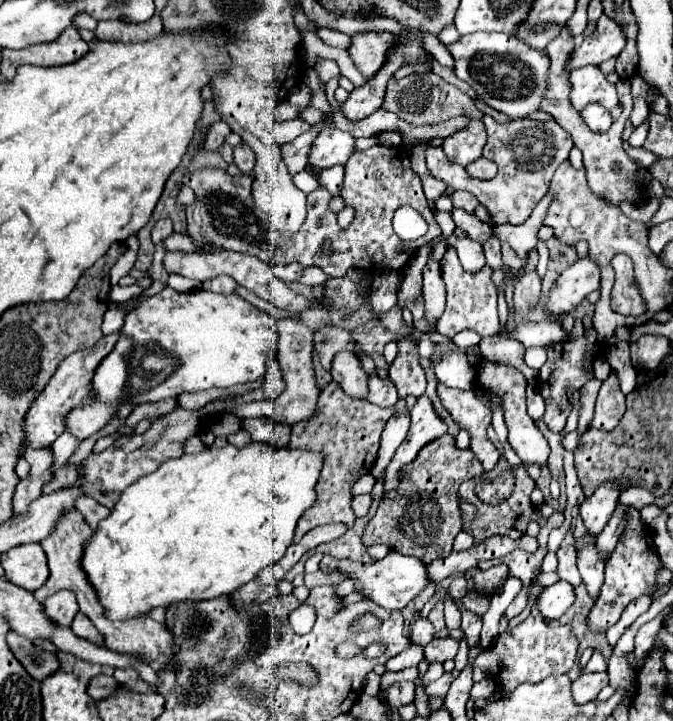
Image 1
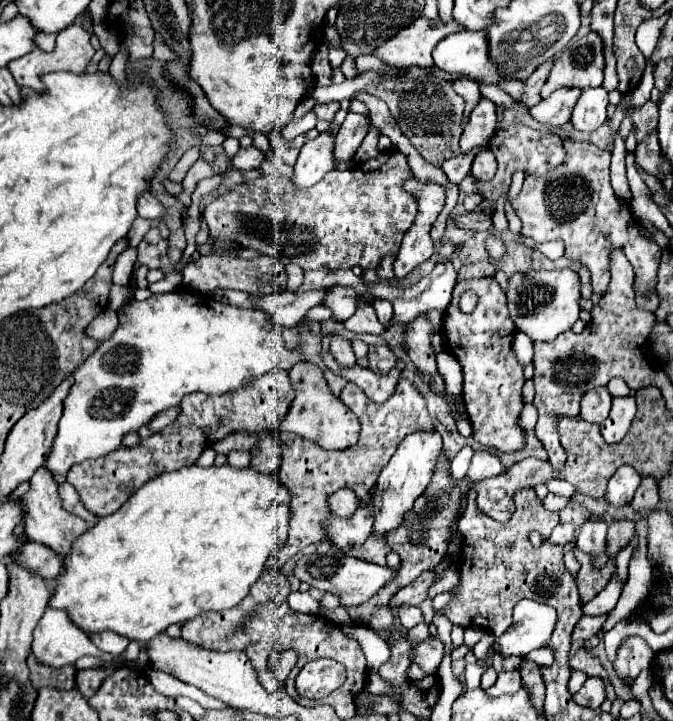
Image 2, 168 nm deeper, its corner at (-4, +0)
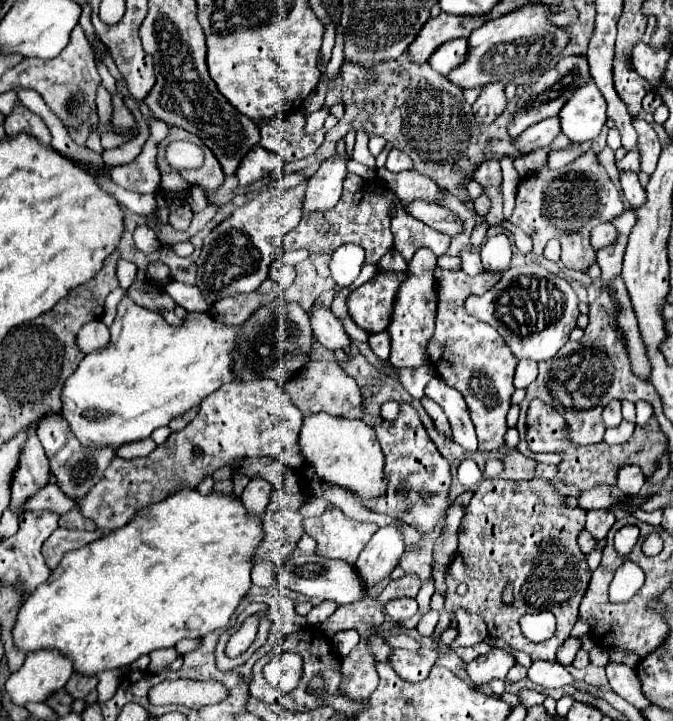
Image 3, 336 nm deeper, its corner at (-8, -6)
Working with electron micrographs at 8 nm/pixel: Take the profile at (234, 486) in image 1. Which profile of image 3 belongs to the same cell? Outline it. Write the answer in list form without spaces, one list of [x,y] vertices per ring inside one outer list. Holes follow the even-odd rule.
[[[180,489],[172,495],[168,495],[164,501],[152,503],[152,505],[140,509],[132,517],[132,521],[128,525],[120,527],[118,531],[110,531],[106,537],[100,537],[94,543],[90,543],[78,551],[66,553],[64,559],[60,561],[60,565],[52,571],[50,579],[46,579],[46,583],[42,583],[20,607],[16,625],[12,629],[14,643],[16,643],[16,647],[20,647],[26,653],[36,651],[36,649],[44,649],[44,647],[56,647],[74,661],[74,667],[78,673],[96,675],[104,669],[118,669],[118,667],[130,665],[144,653],[152,653],[152,651],[162,649],[162,647],[174,647],[180,639],[198,639],[214,629],[228,627],[228,621],[234,615],[236,607],[240,605],[240,601],[244,599],[244,595],[252,587],[252,581],[250,581],[252,571],[250,569],[254,567],[256,549],[260,547],[262,541],[264,541],[262,519],[260,519],[260,515],[250,515],[246,511],[246,507],[240,503],[240,497],[218,493],[218,491],[202,495],[198,489]]]

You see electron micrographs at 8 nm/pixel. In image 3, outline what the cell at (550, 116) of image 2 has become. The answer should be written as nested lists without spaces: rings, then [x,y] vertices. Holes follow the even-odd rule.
[[[558,117],[544,119],[532,127],[528,127],[520,137],[518,137],[518,147],[522,153],[530,153],[540,147],[550,147],[550,143],[560,135],[560,121]]]

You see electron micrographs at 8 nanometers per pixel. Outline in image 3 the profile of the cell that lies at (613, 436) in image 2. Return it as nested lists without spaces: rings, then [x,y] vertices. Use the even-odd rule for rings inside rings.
[[[622,421],[618,427],[614,427],[614,429],[606,429],[604,441],[606,441],[608,445],[622,445],[622,443],[626,443],[626,441],[632,437],[634,429],[636,429],[636,423]]]

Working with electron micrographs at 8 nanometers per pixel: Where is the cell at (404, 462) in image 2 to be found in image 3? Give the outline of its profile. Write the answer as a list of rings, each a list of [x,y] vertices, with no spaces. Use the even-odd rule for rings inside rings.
[[[396,517],[394,525],[378,529],[368,545],[362,549],[354,567],[360,575],[364,575],[368,587],[374,587],[396,567],[400,555],[404,553],[404,527],[408,527],[408,523]]]

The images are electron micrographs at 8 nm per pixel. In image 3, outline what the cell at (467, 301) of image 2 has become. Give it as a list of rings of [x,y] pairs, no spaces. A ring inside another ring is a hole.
[[[534,263],[518,269],[510,267],[488,293],[470,295],[464,307],[478,321],[494,325],[498,333],[504,335],[518,359],[534,361],[552,359],[568,341],[570,331],[576,327],[576,319],[580,315],[578,297],[572,285],[558,275],[550,275],[544,267]]]

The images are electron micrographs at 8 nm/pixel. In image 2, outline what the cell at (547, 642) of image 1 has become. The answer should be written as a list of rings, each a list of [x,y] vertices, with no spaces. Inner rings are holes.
[[[486,633],[474,646],[473,653],[477,659],[484,659],[488,653],[489,648],[495,643],[494,635]]]

